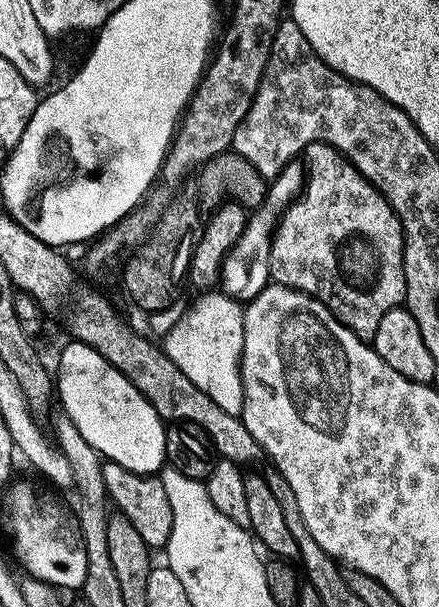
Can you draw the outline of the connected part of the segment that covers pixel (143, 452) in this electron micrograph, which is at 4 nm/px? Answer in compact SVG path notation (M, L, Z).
M69 342L69 345L65 348L65 353L61 356L61 369L56 369L55 372L55 392L59 397L59 404L63 407L64 415L69 416L71 422L79 428L79 433L83 434L83 438L87 440L97 451L98 455L104 458L110 464L118 464L123 466L127 470L131 470L135 474L140 476L157 476L158 473L166 467L167 464L167 424L166 421L161 419L161 415L154 410L151 406L151 402L148 398L141 393L136 386L128 380L128 378L122 374L115 366L111 366L111 362L107 362L107 358L103 358L98 352L91 346L86 344L78 344L76 342Z

